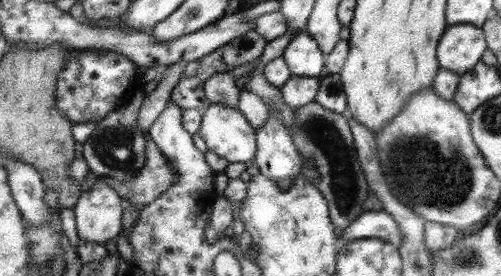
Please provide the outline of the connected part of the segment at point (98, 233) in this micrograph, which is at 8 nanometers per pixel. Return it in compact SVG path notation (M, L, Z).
M107 179L97 181L88 192L83 193L73 210L78 236L84 241L105 245L109 239L116 239L123 232L122 217L125 205L123 199L119 198L118 191L115 191L115 187L112 187Z

